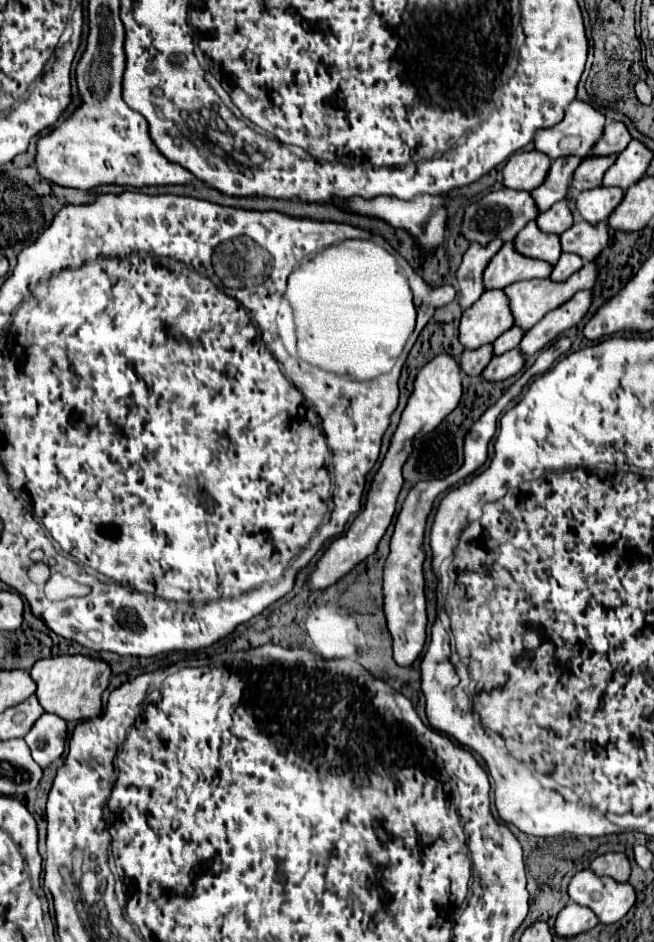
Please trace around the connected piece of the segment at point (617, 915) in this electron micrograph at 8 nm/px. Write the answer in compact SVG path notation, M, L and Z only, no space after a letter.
M590 869L580 871L568 885L570 901L590 907L600 923L616 923L636 903L636 891L630 883L618 883L608 877L592 875Z

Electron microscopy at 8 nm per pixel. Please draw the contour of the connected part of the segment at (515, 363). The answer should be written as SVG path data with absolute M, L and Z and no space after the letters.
M512 349L500 357L494 357L488 367L480 373L482 379L488 381L504 381L508 377L514 377L524 367L524 355L520 349Z

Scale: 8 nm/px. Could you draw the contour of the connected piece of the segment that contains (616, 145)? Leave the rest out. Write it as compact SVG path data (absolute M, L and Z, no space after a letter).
M610 121L610 123L604 125L604 135L600 137L600 141L582 159L586 159L586 157L606 157L606 155L620 153L620 151L626 149L626 145L630 143L630 139L632 137L630 137L628 129L624 127L624 123Z

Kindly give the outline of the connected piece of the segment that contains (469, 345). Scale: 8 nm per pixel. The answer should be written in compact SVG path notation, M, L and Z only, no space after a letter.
M484 291L484 295L470 307L462 311L462 319L460 319L460 327L458 327L458 339L466 349L478 349L482 345L494 343L494 339L498 339L504 331L508 331L512 327L512 313L508 309L508 297L504 295L504 291Z

